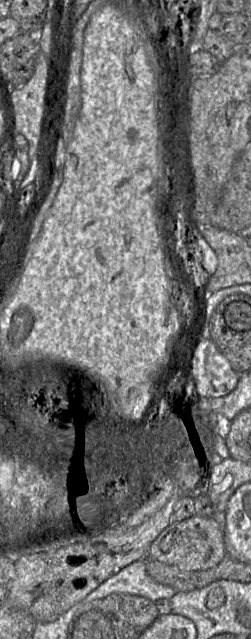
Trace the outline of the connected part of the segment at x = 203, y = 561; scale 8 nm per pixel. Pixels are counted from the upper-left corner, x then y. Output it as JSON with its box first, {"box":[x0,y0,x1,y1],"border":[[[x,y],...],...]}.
{"box":[148,516,226,571],"border":[[[192,516],[170,524],[152,542],[148,557],[164,564],[177,567],[181,571],[204,571],[218,565],[226,556],[224,533],[213,518]]]}

